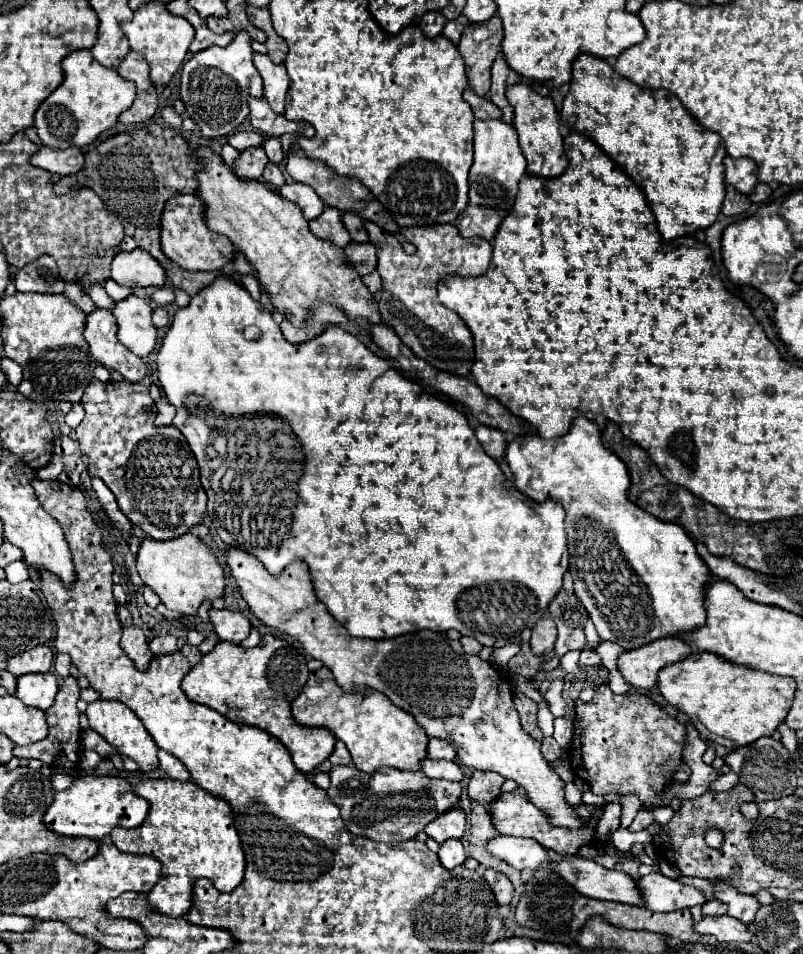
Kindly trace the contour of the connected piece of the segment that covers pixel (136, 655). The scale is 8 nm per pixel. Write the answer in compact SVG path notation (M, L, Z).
M125 626L123 628L121 648L135 662L135 666L139 670L145 670L153 658L153 654L149 652L149 646L147 646L147 636L137 626Z

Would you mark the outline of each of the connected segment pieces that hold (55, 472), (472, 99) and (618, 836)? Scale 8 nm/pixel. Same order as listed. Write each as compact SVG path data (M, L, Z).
M54 455L47 466L37 470L37 477L41 480L56 480L63 470L61 457Z
M465 88L463 92L463 98L469 102L469 106L473 108L473 114L475 118L481 118L481 120L487 120L487 118L501 118L501 110L491 104L491 100L487 96L477 96L471 88Z
M619 828L619 830L613 834L613 844L615 844L615 848L617 848L617 850L621 850L621 852L627 852L627 850L629 850L633 844L644 844L651 838L652 836L648 830L629 832L627 828Z

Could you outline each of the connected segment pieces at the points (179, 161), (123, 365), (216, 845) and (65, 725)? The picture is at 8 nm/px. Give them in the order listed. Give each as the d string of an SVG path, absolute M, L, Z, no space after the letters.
M149 122L147 128L133 128L131 132L109 136L99 146L85 152L83 172L77 172L75 176L59 176L53 182L53 192L65 194L73 186L95 188L95 194L123 222L125 234L135 238L139 248L147 250L155 260L159 260L173 286L183 288L189 296L193 296L195 292L211 284L221 272L189 272L171 262L159 246L159 216L171 196L197 190L197 182L193 178L197 168L199 166L191 160L191 150L179 130Z
M95 308L91 314L87 314L83 336L89 344L91 356L99 364L103 364L109 370L117 370L129 382L139 382L141 378L145 378L145 362L133 352L127 352L123 344L119 344L117 324L111 312Z
M143 780L135 784L135 792L151 804L145 822L139 828L115 828L109 836L121 852L147 854L161 860L161 878L147 894L155 910L173 918L185 916L191 910L191 888L199 878L209 878L219 892L231 892L241 884L245 856L233 824L231 804L211 796L193 780Z
M69 676L65 678L57 698L55 698L55 704L51 708L45 710L45 716L47 716L47 724L49 724L49 736L41 742L37 742L35 746L29 744L29 746L15 746L15 756L17 758L39 758L43 764L49 764L51 768L61 768L73 776L81 774L81 768L79 768L79 734L81 734L81 726L79 726L79 710L75 708L75 702L79 700L79 684L75 680L75 676Z

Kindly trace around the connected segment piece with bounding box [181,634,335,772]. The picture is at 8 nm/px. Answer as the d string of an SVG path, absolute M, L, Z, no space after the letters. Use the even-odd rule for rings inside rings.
M263 636L255 648L243 648L231 642L219 642L209 654L203 654L201 662L191 668L183 678L181 688L189 700L205 704L231 722L243 722L257 726L283 742L291 752L293 764L301 772L317 768L335 746L335 736L329 730L305 730L293 718L291 703L304 688L309 670L305 658L287 642L275 636Z

